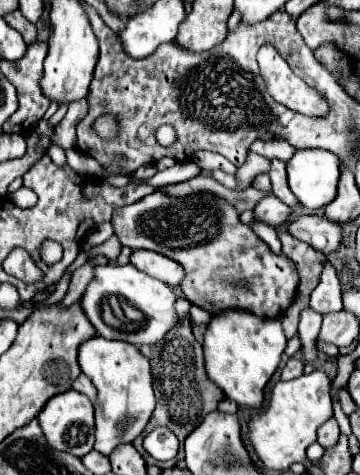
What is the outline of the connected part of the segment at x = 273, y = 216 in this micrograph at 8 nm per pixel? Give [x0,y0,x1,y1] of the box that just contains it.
[254,194,292,226]

